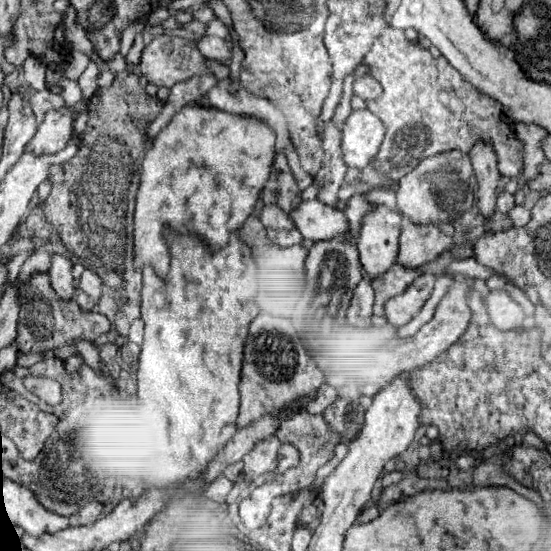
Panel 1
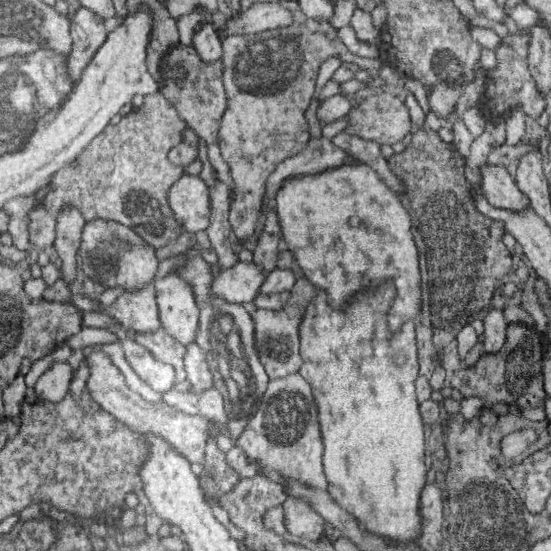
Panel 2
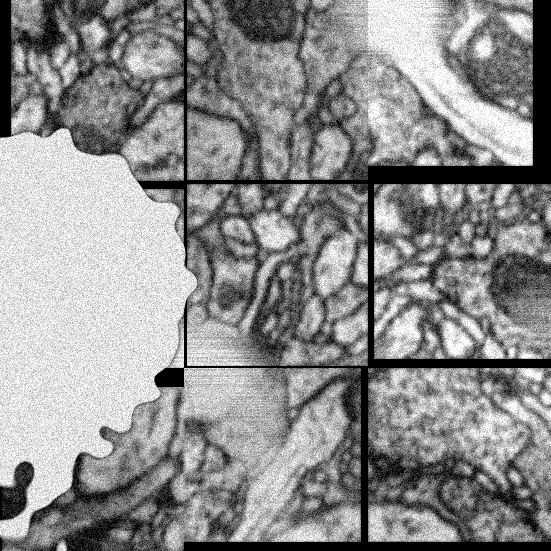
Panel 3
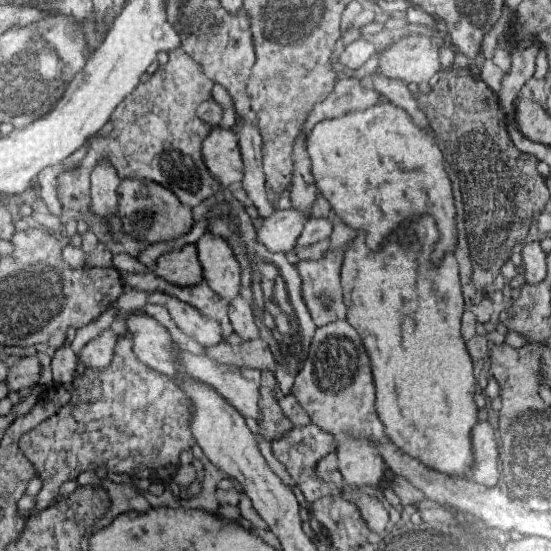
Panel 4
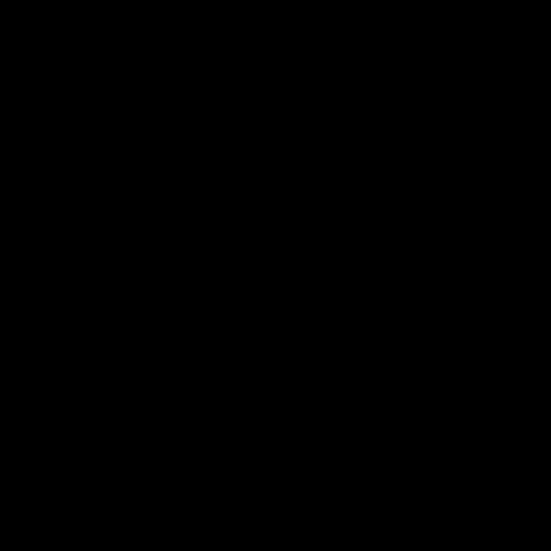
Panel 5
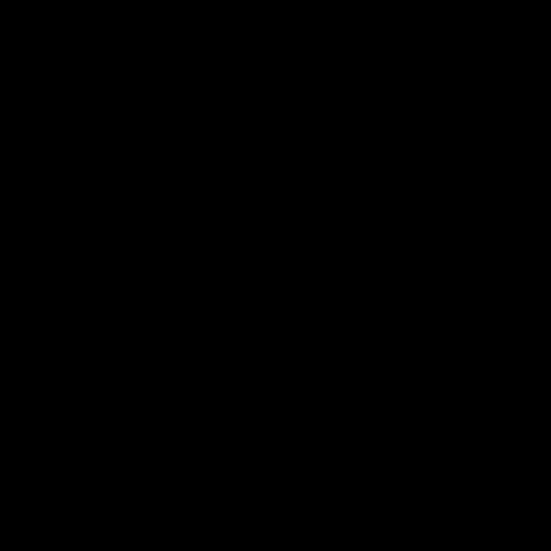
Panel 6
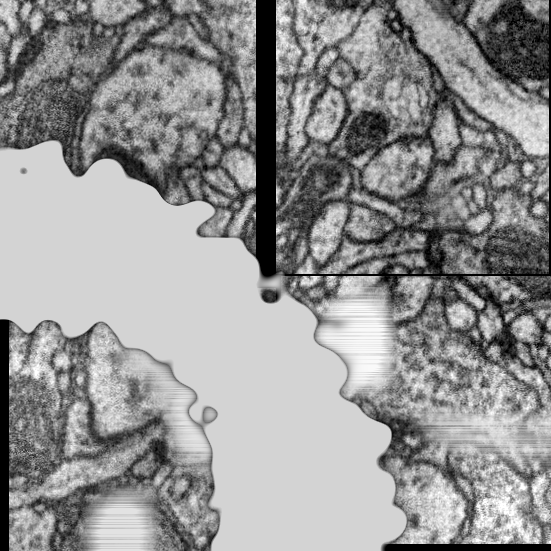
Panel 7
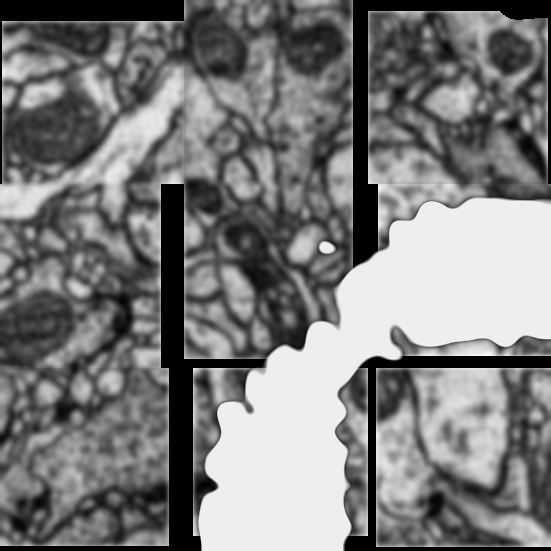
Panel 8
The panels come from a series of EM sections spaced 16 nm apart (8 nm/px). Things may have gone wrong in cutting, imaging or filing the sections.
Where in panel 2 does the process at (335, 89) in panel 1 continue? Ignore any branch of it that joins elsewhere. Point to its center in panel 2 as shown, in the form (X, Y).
(195, 90)

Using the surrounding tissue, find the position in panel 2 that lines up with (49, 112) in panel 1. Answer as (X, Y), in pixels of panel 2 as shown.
(502, 166)

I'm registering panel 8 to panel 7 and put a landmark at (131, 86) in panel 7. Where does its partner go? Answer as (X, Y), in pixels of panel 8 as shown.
(430, 183)

